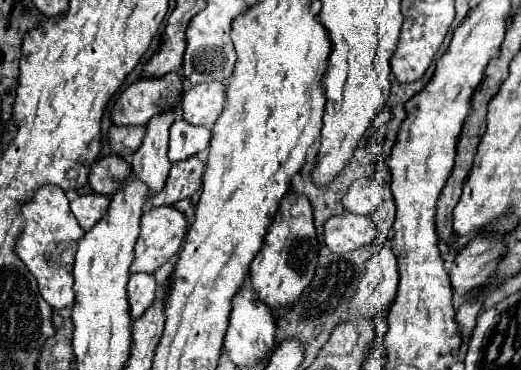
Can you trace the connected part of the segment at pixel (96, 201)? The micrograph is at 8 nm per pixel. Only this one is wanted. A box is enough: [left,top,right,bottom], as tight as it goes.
[70,193,108,231]

